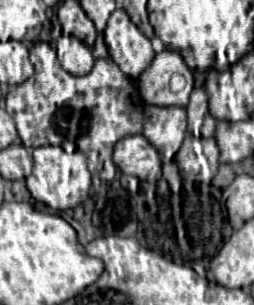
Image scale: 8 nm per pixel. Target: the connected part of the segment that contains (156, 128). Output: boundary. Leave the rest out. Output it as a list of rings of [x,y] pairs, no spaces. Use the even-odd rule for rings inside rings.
[[[144,106],[142,134],[164,158],[172,160],[186,136],[186,110],[178,106]]]

